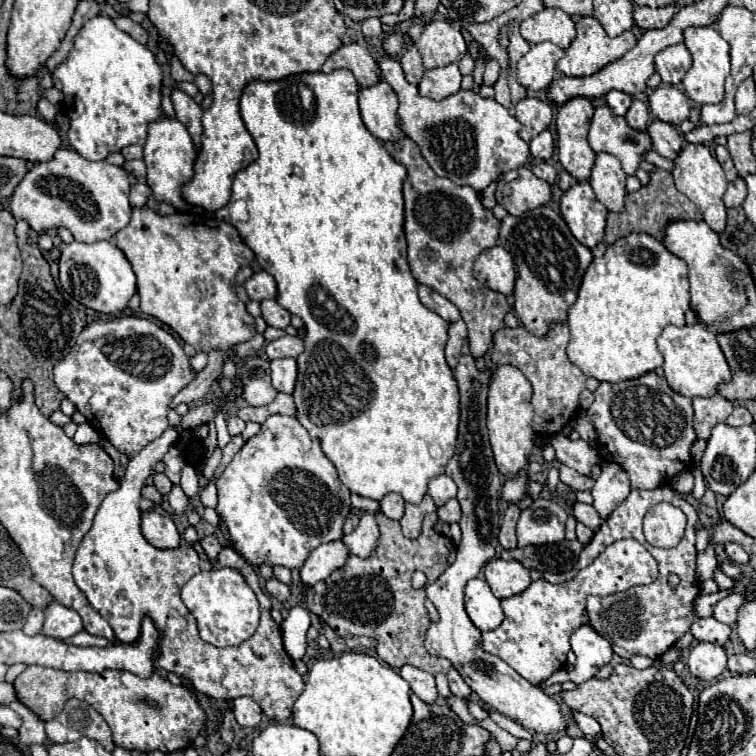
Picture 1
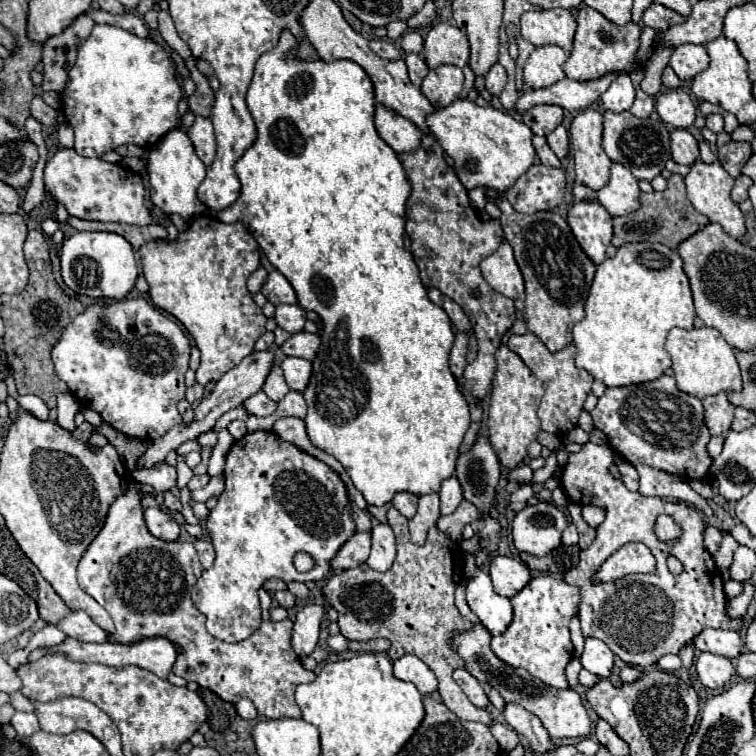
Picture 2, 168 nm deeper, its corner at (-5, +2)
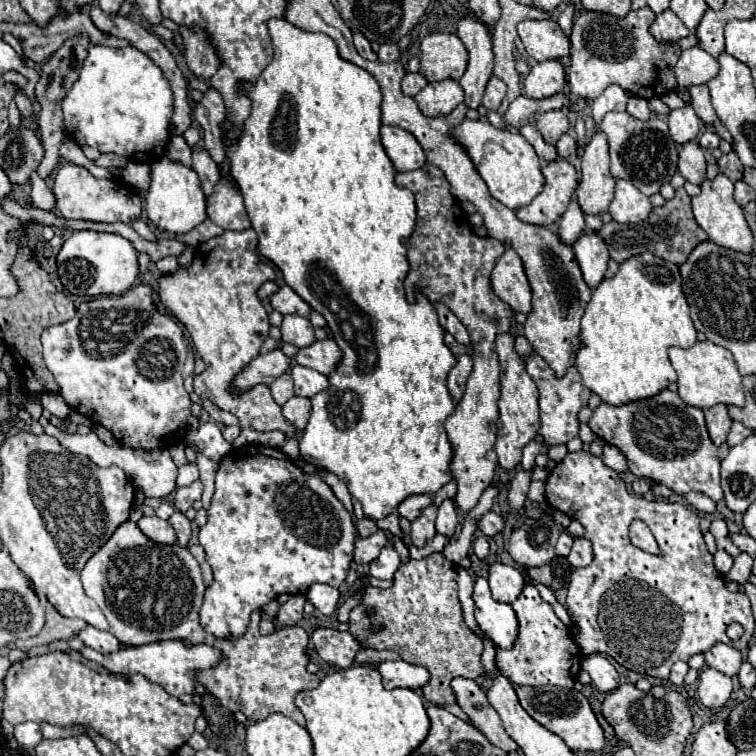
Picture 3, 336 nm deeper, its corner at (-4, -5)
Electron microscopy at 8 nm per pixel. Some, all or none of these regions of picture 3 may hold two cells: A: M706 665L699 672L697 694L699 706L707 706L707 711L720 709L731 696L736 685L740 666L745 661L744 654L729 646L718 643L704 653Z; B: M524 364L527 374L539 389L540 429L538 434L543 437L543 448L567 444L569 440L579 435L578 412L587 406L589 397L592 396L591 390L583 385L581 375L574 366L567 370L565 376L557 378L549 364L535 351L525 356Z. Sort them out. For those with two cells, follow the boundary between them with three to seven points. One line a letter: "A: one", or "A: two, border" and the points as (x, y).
A: two, border (706, 665), (714, 667), (734, 679)
B: one

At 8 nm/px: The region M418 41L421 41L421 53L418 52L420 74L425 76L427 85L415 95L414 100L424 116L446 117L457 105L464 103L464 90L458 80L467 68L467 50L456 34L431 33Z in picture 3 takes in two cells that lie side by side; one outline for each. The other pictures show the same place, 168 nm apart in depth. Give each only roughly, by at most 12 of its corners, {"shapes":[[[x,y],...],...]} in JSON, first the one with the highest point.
{"shapes":[[[456,34],[422,38],[427,83],[459,80],[468,53]],[[458,80],[431,82],[415,95],[424,116],[446,117],[464,103]]]}

